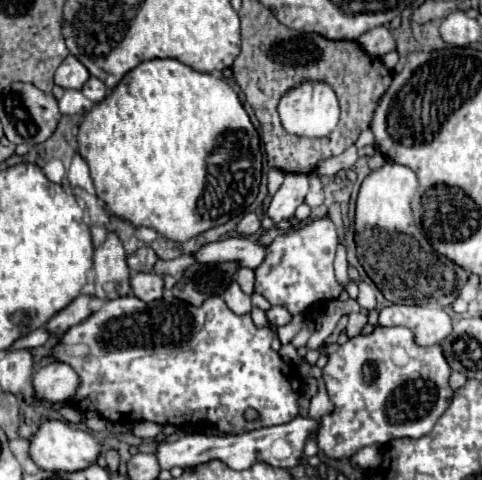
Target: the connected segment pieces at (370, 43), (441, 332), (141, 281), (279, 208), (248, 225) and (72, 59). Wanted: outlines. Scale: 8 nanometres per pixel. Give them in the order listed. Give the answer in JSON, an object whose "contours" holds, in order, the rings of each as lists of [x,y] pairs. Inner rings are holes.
{"contours":[[[[378,26],[378,28],[368,30],[364,36],[358,38],[358,44],[360,44],[370,56],[376,56],[376,58],[382,58],[384,54],[396,50],[396,42],[394,42],[394,38],[392,38],[392,32],[390,32],[386,26]]],[[[388,306],[382,308],[378,324],[410,328],[420,346],[440,344],[452,332],[452,318],[440,306]]],[[[138,272],[130,278],[130,286],[132,286],[132,294],[144,302],[152,302],[152,300],[158,300],[162,296],[162,290],[164,290],[164,282],[162,282],[162,276],[150,272]]],[[[300,172],[286,174],[286,180],[272,196],[272,202],[268,206],[268,216],[274,222],[292,218],[294,210],[304,202],[306,194],[308,194],[308,174],[300,174]]],[[[254,212],[246,214],[246,216],[240,220],[240,224],[236,226],[236,232],[242,234],[242,236],[252,236],[252,234],[256,234],[258,230],[260,230],[260,218],[258,218]]],[[[68,56],[58,68],[56,68],[56,74],[54,74],[54,82],[62,88],[74,88],[74,90],[80,90],[82,84],[90,78],[88,70],[84,68],[84,64],[80,64],[80,60],[76,60],[76,56]]]]}

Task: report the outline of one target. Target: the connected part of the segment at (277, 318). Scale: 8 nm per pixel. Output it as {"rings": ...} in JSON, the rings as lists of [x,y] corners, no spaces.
{"rings":[[[272,306],[266,312],[266,316],[268,316],[270,324],[274,324],[274,326],[286,326],[292,320],[292,314],[286,308],[282,308],[282,306]]]}

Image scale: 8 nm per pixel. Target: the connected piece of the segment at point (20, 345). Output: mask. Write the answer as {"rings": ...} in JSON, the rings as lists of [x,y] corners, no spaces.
{"rings":[[[38,328],[26,336],[20,337],[11,346],[11,349],[34,349],[42,346],[46,343],[49,338],[50,333],[46,332],[44,328]]]}

